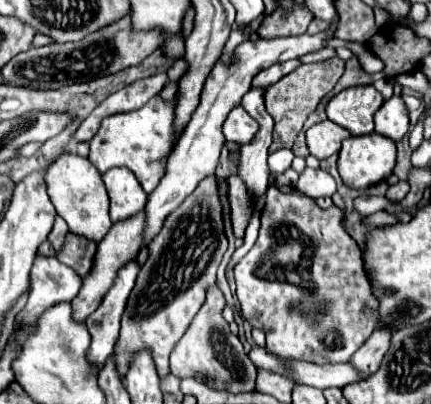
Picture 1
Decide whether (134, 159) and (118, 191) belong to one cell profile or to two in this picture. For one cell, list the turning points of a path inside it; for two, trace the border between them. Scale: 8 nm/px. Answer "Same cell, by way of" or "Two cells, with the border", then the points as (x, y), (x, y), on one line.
Two cells, with the border (102, 174), (113, 167), (128, 167), (148, 194)

